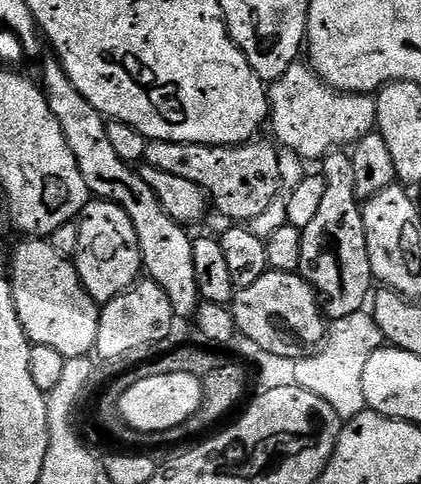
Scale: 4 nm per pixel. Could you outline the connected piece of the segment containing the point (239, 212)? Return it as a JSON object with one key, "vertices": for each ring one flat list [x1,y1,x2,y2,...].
{"vertices":[[254,139,243,145,200,145,174,141,149,141,144,164,159,167,170,175,179,175,195,183,206,198,233,223,253,223,273,205,281,189,281,157,272,140]]}

